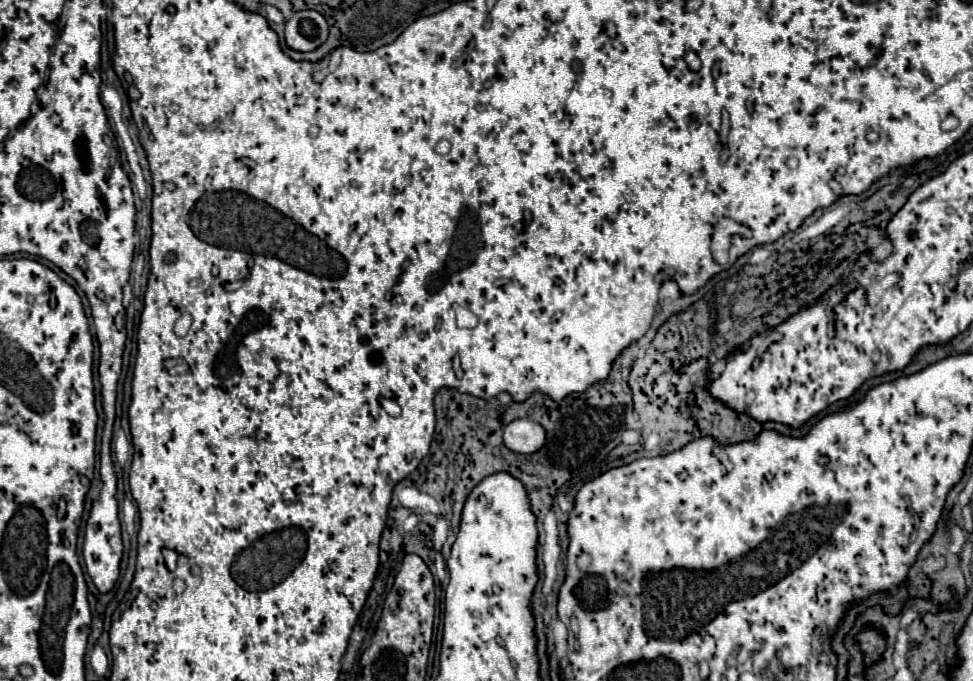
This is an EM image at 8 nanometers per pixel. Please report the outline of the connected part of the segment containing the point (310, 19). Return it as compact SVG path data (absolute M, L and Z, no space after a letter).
M307 9L295 13L285 25L285 43L293 51L315 51L327 41L329 25L321 13Z

